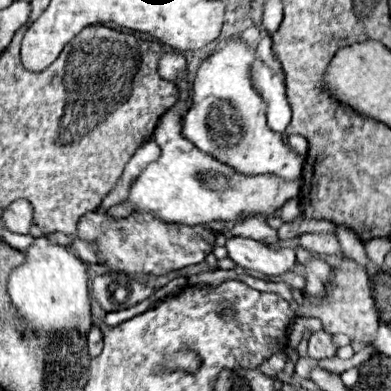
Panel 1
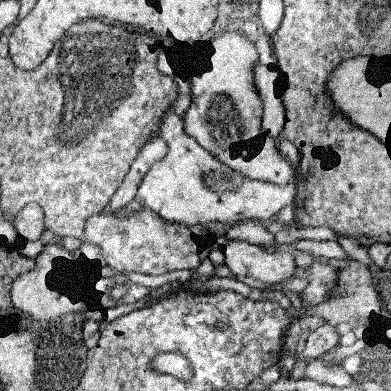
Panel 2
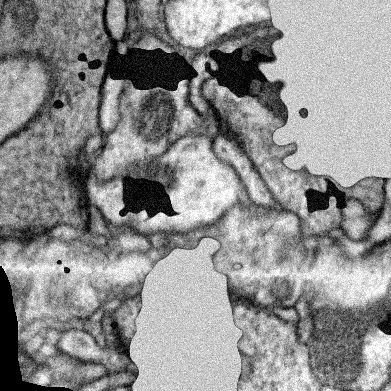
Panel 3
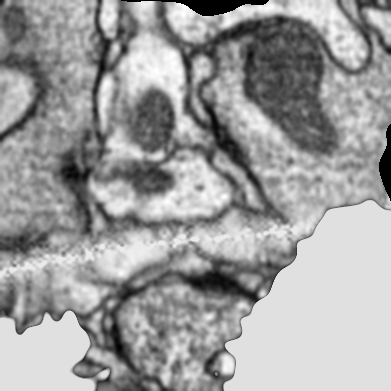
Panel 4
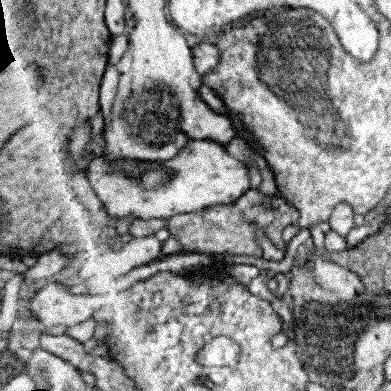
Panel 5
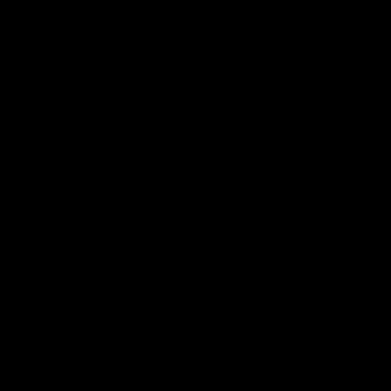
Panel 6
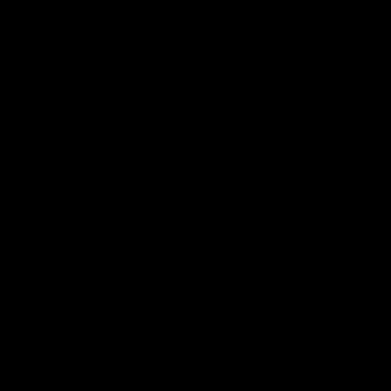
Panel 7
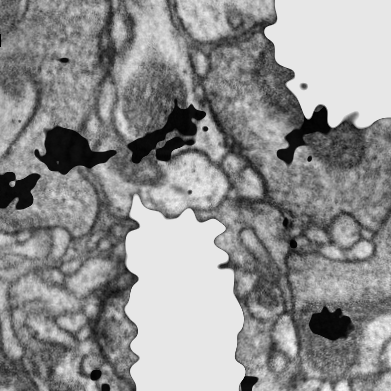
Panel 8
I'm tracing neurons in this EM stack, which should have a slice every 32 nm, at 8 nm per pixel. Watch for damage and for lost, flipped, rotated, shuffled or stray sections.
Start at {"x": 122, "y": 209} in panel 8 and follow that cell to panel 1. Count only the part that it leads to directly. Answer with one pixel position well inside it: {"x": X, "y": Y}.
{"x": 186, "y": 187}

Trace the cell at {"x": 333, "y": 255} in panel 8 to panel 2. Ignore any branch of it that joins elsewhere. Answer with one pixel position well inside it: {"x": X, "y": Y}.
{"x": 33, "y": 250}

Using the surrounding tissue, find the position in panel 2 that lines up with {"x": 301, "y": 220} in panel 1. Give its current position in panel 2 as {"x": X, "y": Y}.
{"x": 298, "y": 225}

